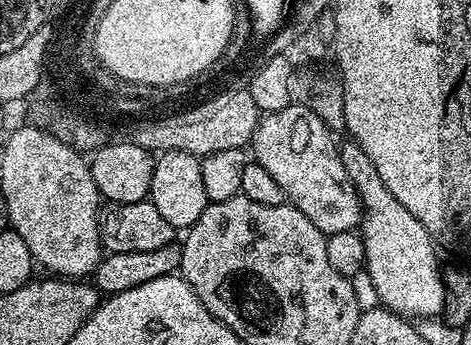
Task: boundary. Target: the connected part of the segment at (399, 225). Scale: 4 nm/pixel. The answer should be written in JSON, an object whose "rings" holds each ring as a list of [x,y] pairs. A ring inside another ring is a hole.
{"rings":[[[351,138],[345,139],[345,144],[339,145],[342,166],[346,166],[346,174],[350,174],[350,182],[354,184],[354,190],[360,199],[362,215],[360,218],[359,236],[365,246],[364,268],[367,271],[370,282],[374,282],[374,290],[378,294],[380,304],[388,308],[397,315],[405,318],[415,318],[414,316],[428,316],[424,318],[436,318],[443,313],[445,303],[444,278],[442,275],[442,265],[436,261],[437,245],[434,243],[432,235],[386,190],[382,178],[374,170],[374,162],[370,162],[366,150],[358,146]]]}

